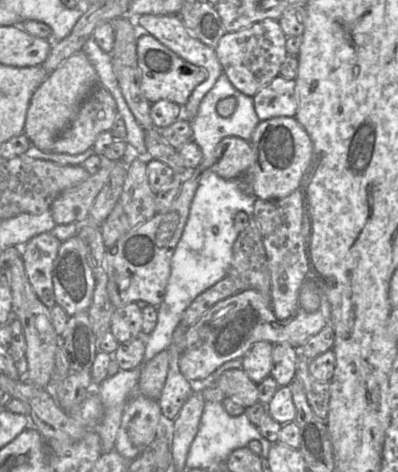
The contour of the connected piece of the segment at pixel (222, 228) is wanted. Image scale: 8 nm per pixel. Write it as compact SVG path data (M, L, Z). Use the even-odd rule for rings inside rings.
M209 169L203 171L183 234L172 257L171 274L164 300L157 307L156 327L150 335L143 336L146 345L144 362L169 348L173 333L180 325L185 310L198 295L228 275L233 246L239 235L234 226L234 217L238 212L244 211L252 218L256 199L254 195L245 194L239 188L237 180L223 179ZM213 227L218 228L218 233L213 233Z

